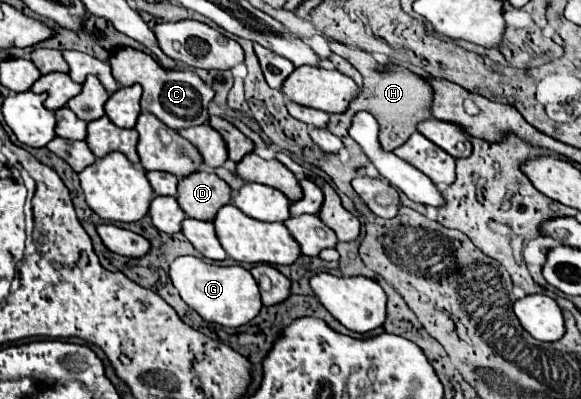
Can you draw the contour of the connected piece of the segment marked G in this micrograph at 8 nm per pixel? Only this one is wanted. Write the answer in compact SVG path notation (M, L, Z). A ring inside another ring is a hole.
M184 255L170 263L170 279L188 307L200 313L204 321L210 321L222 327L236 329L240 325L246 325L262 309L258 285L250 275L250 271L240 265L224 267L224 265L202 261L200 257Z

